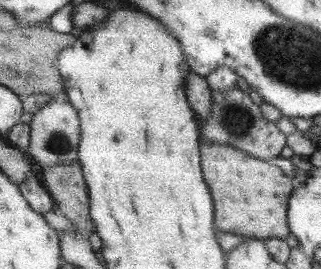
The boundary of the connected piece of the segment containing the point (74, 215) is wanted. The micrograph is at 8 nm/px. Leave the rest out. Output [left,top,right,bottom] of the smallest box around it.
[42,162,98,238]

